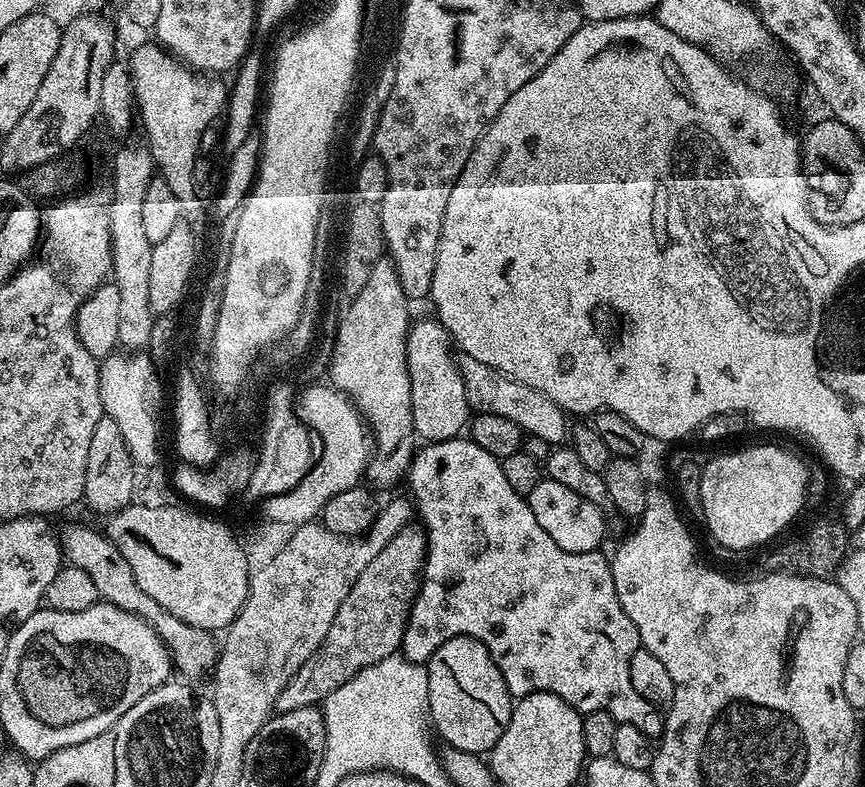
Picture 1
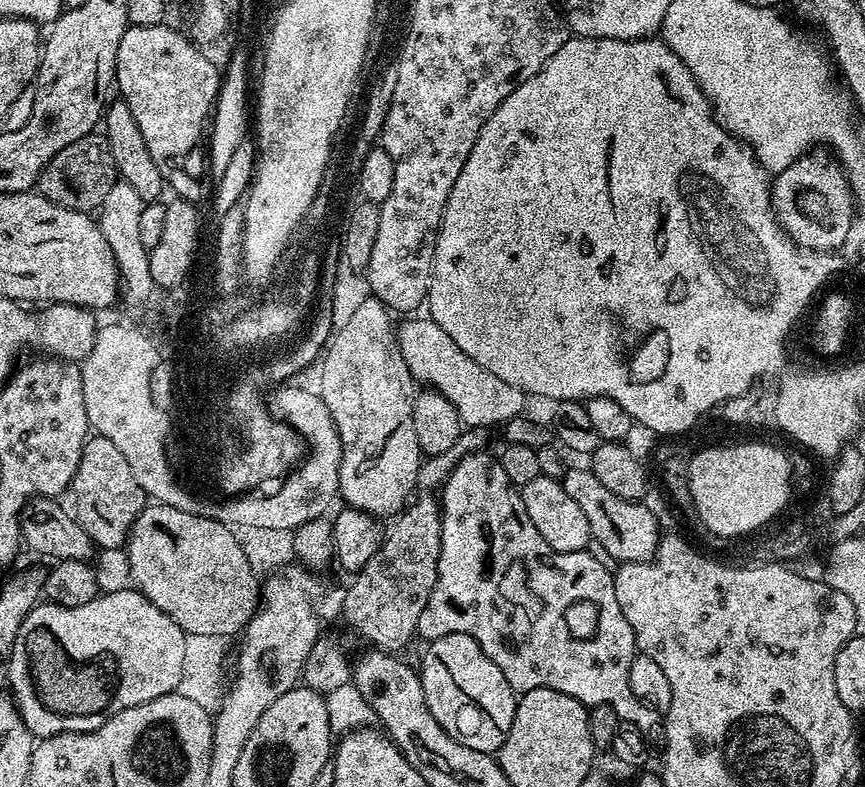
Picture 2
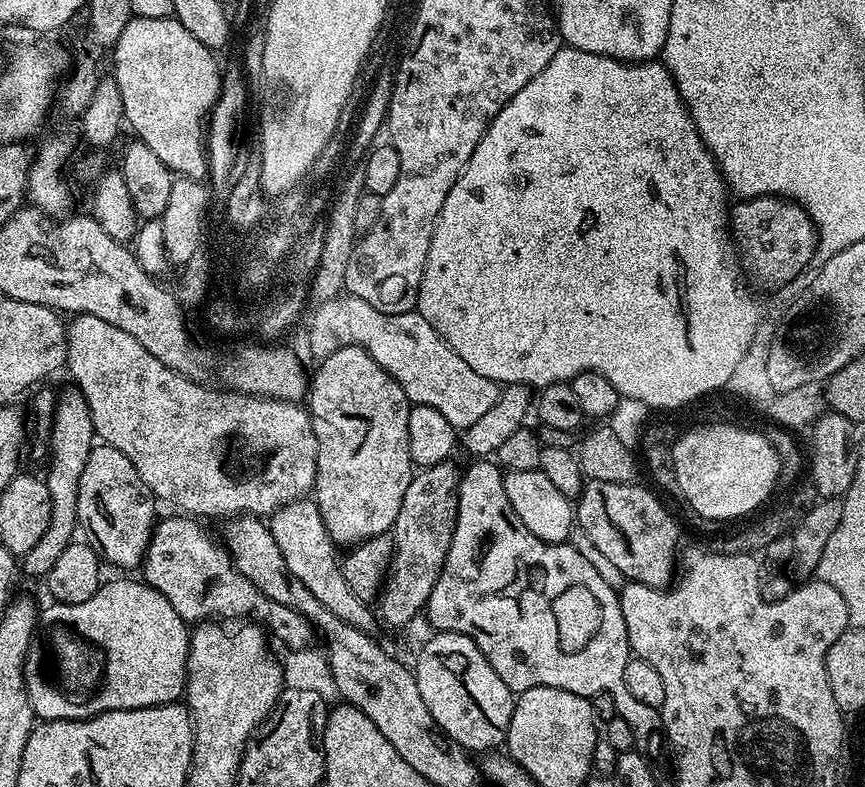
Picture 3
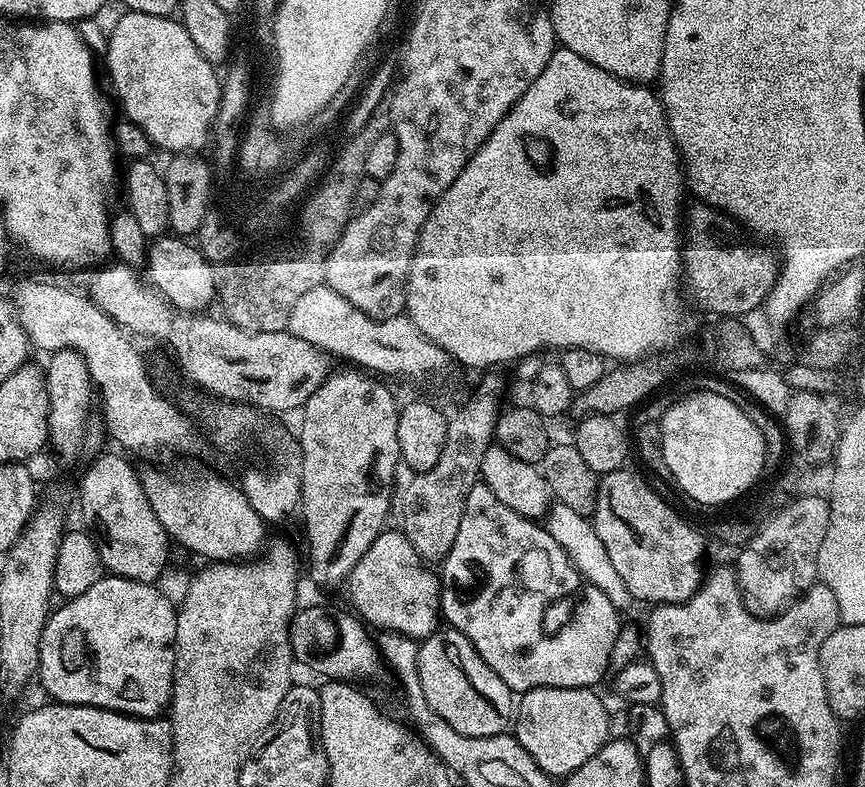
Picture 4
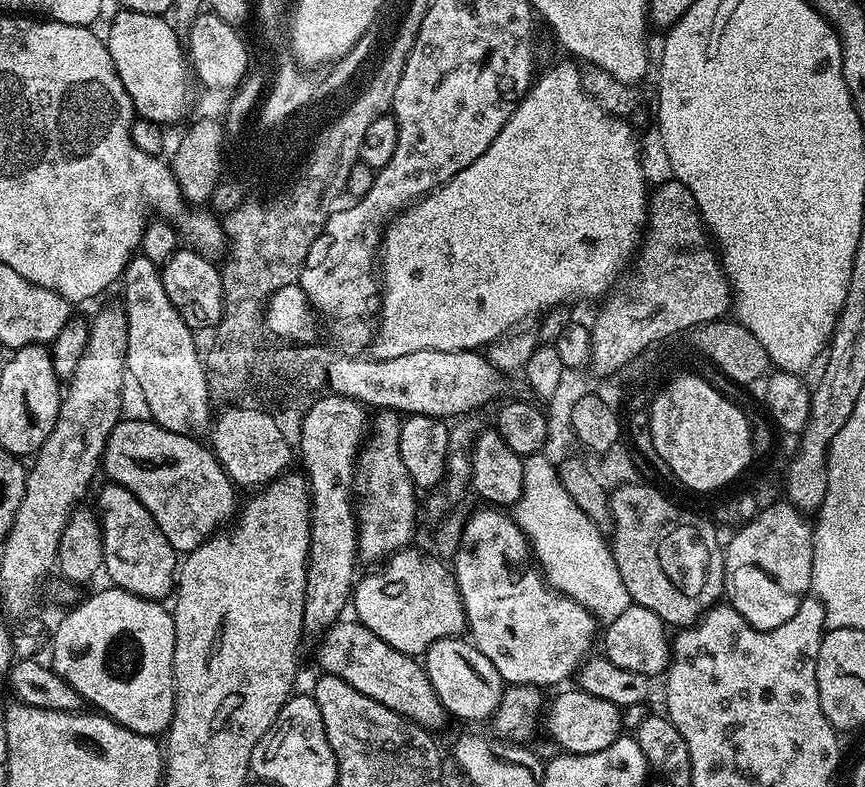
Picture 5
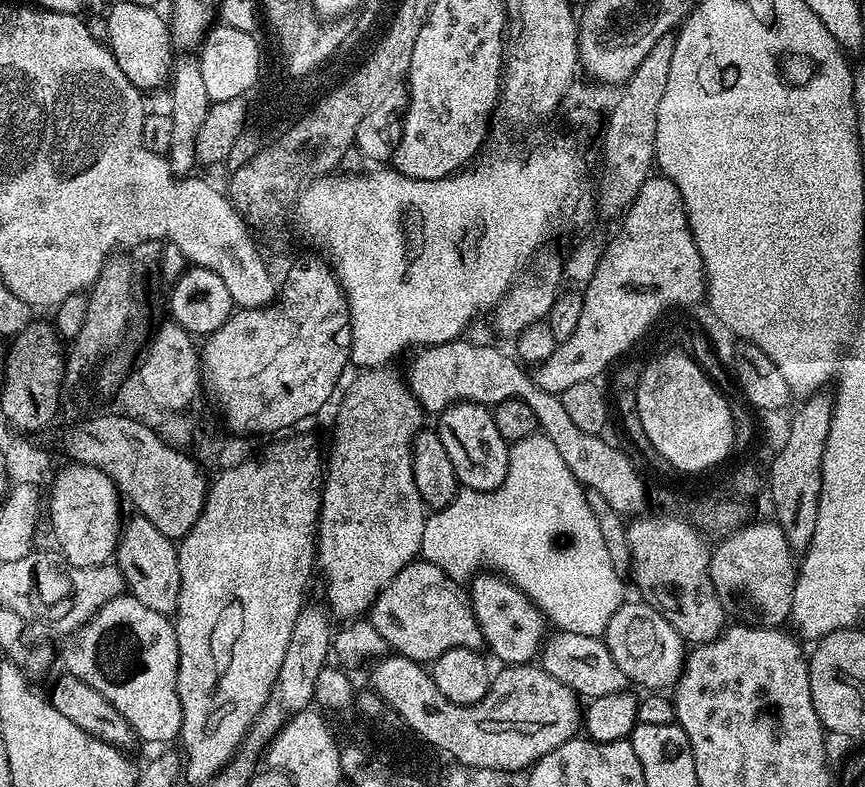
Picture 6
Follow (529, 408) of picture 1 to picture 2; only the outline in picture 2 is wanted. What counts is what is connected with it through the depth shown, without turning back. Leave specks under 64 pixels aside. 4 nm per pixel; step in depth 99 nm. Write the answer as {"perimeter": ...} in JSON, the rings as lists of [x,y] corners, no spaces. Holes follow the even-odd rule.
{"perimeter":[[[416,318],[405,319],[408,321],[404,325],[401,323],[396,329],[396,340],[400,343],[400,353],[402,358],[406,358],[406,366],[410,370],[412,379],[416,381],[417,385],[427,386],[429,389],[441,392],[450,402],[450,406],[454,406],[454,410],[458,410],[458,418],[465,429],[492,430],[495,424],[496,427],[502,426],[507,420],[512,420],[525,411],[526,394],[521,388],[510,386],[510,382],[502,382],[502,378],[490,374],[490,370],[482,370],[482,366],[478,366],[478,362],[474,362],[474,358],[470,358],[470,354],[458,350],[458,342],[454,342],[454,338],[450,338],[450,334],[446,334],[446,330],[442,330],[442,326],[435,324],[431,318],[412,319]]]}

